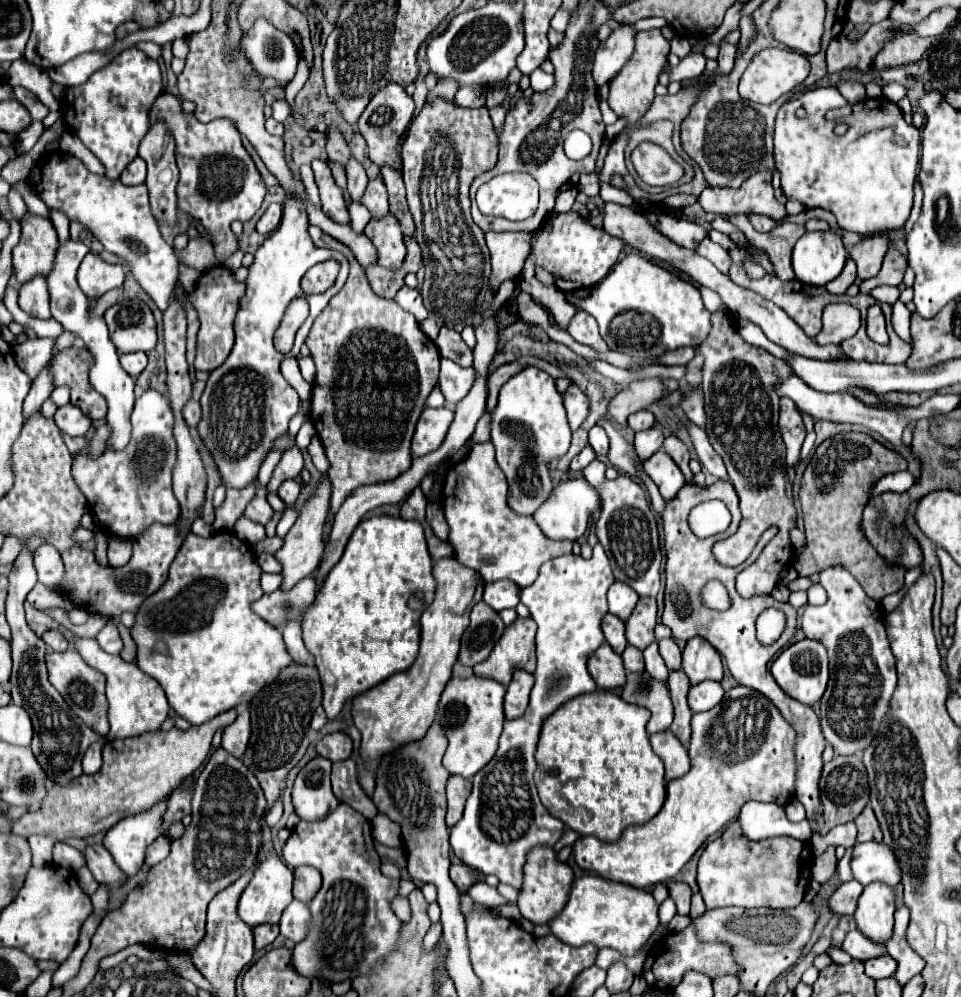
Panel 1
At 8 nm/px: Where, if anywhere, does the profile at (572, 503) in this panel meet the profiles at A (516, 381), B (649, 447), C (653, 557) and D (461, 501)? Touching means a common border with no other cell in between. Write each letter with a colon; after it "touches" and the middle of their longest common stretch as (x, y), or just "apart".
A: touches (545, 500)
B: apart
C: touches (592, 486)
D: touches (547, 536)

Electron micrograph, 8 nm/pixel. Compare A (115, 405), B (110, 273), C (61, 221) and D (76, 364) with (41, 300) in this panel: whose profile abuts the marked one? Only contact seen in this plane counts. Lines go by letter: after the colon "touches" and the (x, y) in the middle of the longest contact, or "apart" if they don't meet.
A: touches (49, 296)
B: apart
C: apart
D: apart

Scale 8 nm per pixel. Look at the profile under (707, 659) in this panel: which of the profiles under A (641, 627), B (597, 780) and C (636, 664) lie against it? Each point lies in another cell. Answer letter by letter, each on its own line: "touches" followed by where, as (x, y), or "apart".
A: apart
B: apart
C: apart

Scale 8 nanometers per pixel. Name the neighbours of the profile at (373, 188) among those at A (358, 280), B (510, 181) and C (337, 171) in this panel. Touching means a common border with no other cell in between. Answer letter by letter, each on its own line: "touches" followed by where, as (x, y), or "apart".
A: apart
B: apart
C: apart

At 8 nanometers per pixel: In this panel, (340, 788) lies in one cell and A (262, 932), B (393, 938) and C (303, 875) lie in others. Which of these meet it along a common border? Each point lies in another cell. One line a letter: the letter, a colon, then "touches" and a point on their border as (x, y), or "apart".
A: apart
B: touches (355, 810)
C: apart

